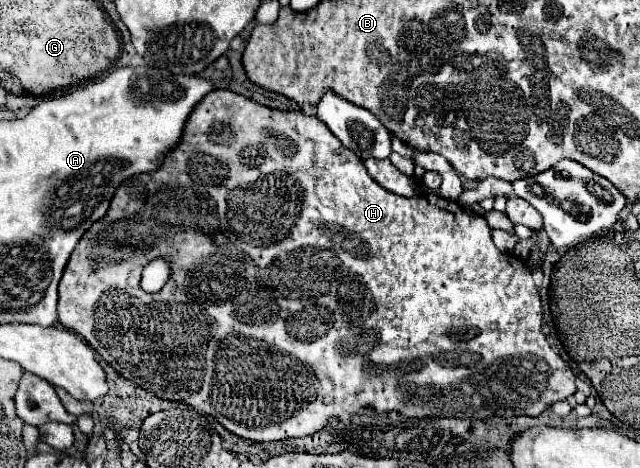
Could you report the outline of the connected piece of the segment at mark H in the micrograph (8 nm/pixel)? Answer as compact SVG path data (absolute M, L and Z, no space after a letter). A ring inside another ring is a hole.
M214 89L210 91L190 113L190 117L186 119L184 131L182 131L182 141L170 151L166 153L166 157L162 159L160 169L156 169L154 173L140 173L138 177L130 177L130 181L124 181L122 185L118 185L110 209L106 211L106 217L102 217L102 221L96 221L78 241L74 253L70 255L70 261L64 269L64 275L60 279L58 285L58 293L60 293L60 301L58 301L58 317L60 323L66 329L72 329L74 333L82 335L92 349L96 349L106 363L110 363L122 377L130 379L132 383L136 383L138 387L158 395L160 399L166 401L178 401L178 403L186 403L198 411L208 413L210 417L214 417L220 425L224 425L230 433L254 441L254 443L268 443L268 441L284 441L284 439L296 439L296 437L306 437L312 433L318 433L320 429L324 429L328 425L330 419L340 417L344 413L348 415L356 415L360 409L364 407L372 407L374 413L390 413L390 411L398 411L404 417L414 417L414 419L422 419L422 417L468 417L468 419L486 419L486 417L514 417L514 415L530 415L530 417L538 417L546 407L550 407L556 401L564 401L566 397L574 395L576 391L576 375L572 373L572 369L562 361L562 357L548 345L546 335L540 331L542 325L542 305L540 305L540 295L538 289L534 285L532 273L528 271L526 263L520 261L516 255L512 253L502 253L496 249L496 245L492 243L490 237L490 227L486 223L486 219L482 215L476 215L472 211L466 211L464 207L456 205L450 199L442 199L442 197L400 197L394 195L390 191L386 191L384 187L380 187L366 171L364 163L354 157L354 153L350 153L348 149L342 147L340 141L334 139L334 135L330 133L330 129L326 129L326 125L322 125L322 121L318 121L316 117L306 117L302 111L276 111L276 109L268 109L264 105L258 105L252 99L246 99L242 95L236 95L232 91L222 91L222 89ZM152 259L164 259L172 265L174 275L170 275L170 281L166 287L162 287L158 293L144 293L140 289L140 271L146 263L150 263Z

